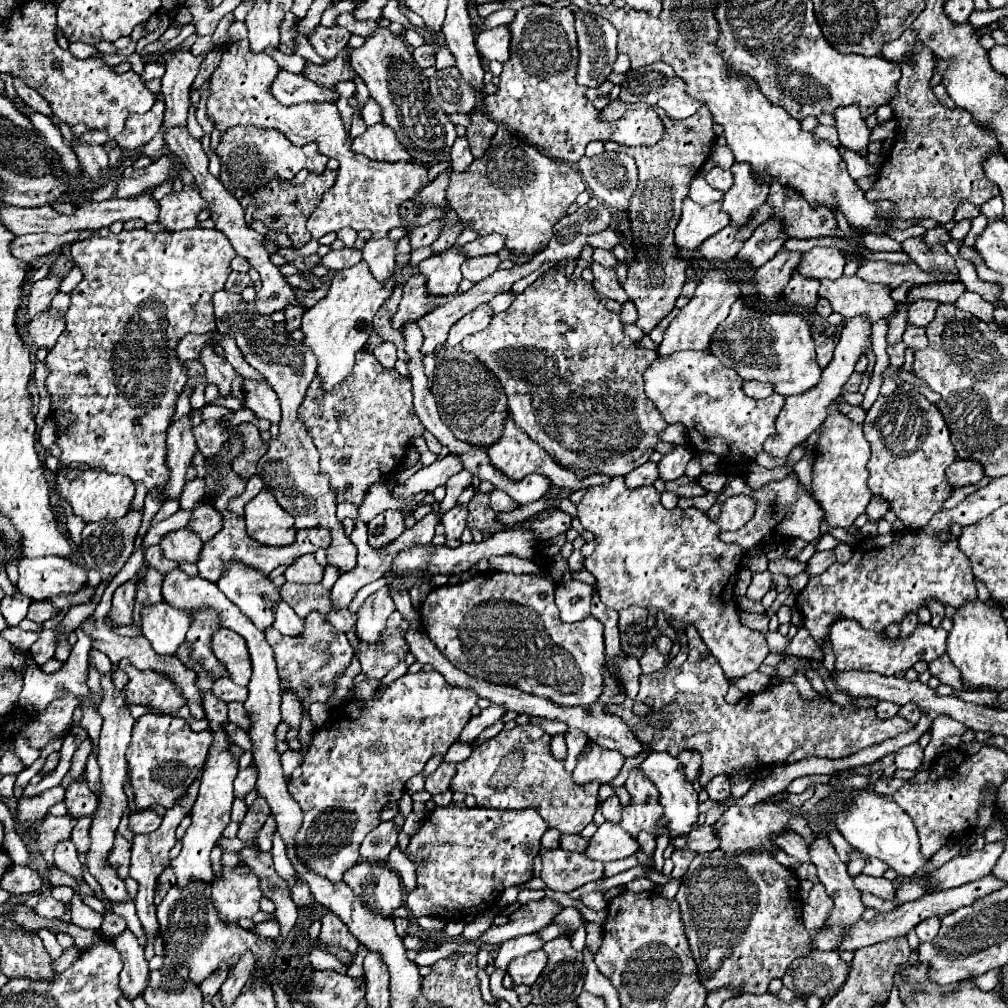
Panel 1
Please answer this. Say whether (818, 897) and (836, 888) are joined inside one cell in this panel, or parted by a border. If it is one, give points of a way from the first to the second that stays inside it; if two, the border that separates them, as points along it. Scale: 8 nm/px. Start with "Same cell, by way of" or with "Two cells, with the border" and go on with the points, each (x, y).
Two cells, with the border (810, 937), (815, 936), (823, 928), (834, 906), (833, 900), (831, 900), (821, 882)

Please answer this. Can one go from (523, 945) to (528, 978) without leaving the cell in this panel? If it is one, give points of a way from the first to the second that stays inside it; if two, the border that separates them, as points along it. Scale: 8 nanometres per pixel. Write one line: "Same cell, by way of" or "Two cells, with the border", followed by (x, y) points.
Two cells, with the border (506, 971), (507, 966), (511, 963), (511, 960), (514, 960), (515, 958), (521, 956), (526, 956), (531, 952), (536, 952), (537, 950), (542, 949)

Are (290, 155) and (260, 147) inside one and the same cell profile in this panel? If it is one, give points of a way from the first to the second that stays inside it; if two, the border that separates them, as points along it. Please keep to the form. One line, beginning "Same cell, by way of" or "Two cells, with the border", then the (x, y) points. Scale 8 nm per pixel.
Same cell, by way of (275, 146)

